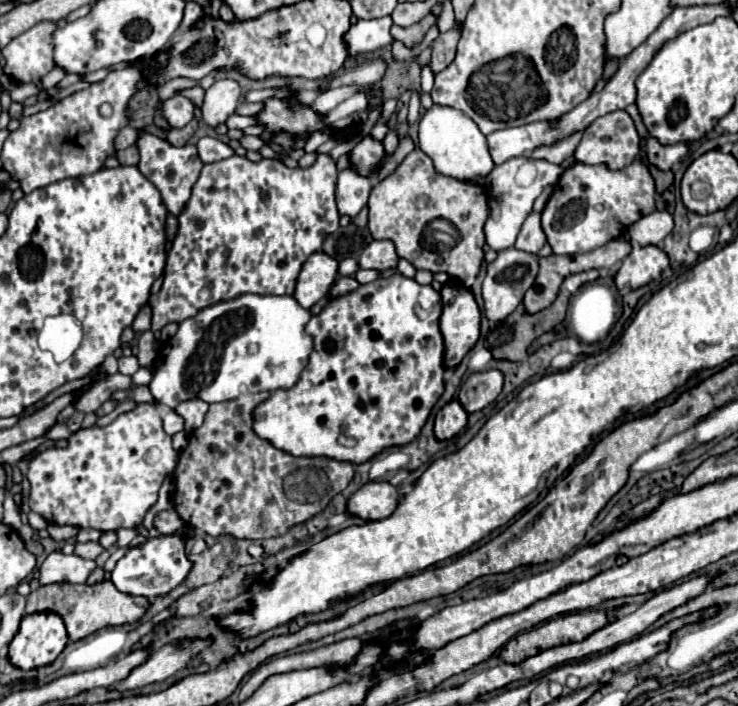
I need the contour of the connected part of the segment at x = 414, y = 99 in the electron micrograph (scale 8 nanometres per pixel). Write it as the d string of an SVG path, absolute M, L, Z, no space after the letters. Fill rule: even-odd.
M414 92L409 100L408 103L408 116L407 116L407 122L409 126L413 125L414 123L418 122L420 119L420 98L418 95Z

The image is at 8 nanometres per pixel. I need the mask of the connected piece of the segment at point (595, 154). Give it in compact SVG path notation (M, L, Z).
M617 110L617 112L609 112L601 118L597 118L583 132L583 138L581 138L579 146L575 148L573 158L575 158L575 162L581 162L581 164L605 164L609 170L623 170L639 156L639 142L641 142L641 138L635 130L631 116L625 110Z

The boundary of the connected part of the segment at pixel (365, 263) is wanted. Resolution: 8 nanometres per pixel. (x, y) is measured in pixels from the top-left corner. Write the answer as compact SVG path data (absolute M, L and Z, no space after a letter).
M373 240L359 256L359 266L365 270L385 272L395 268L397 262L399 262L399 256L395 252L393 242L389 240Z

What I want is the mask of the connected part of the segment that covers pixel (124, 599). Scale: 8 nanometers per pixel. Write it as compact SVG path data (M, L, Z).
M111 580L87 586L87 584L47 584L39 586L35 592L27 596L27 608L25 614L35 612L53 612L63 618L69 640L81 640L105 626L123 626L123 624L135 624L145 610L149 608L147 598L131 596L119 592Z

